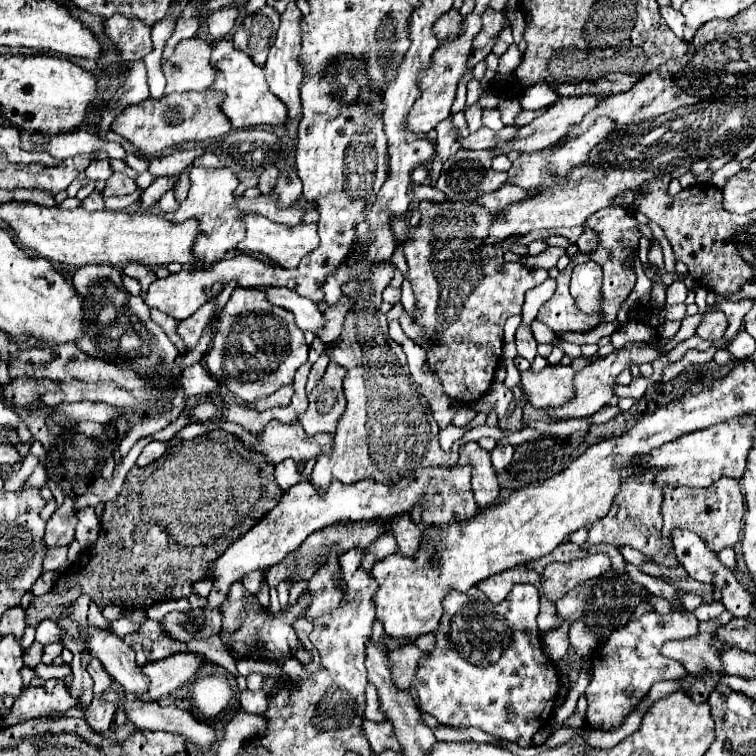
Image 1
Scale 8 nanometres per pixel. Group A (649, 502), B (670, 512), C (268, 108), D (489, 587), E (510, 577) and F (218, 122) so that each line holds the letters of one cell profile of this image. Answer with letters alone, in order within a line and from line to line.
A
B
C
D E
F

